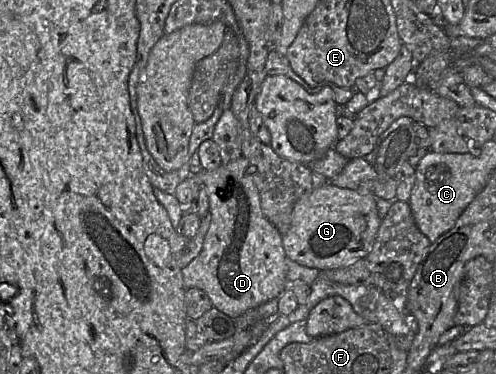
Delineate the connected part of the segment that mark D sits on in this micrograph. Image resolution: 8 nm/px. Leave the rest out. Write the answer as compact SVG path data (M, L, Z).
M241 156L214 170L190 173L177 185L173 194L183 209L197 197L200 186L204 185L207 189L210 225L204 237L200 254L182 269L183 282L186 290L199 288L205 291L213 307L232 319L269 300L278 298L289 287L286 280L287 257L283 248L282 235L262 212L260 196L253 182L254 172L255 167Z

